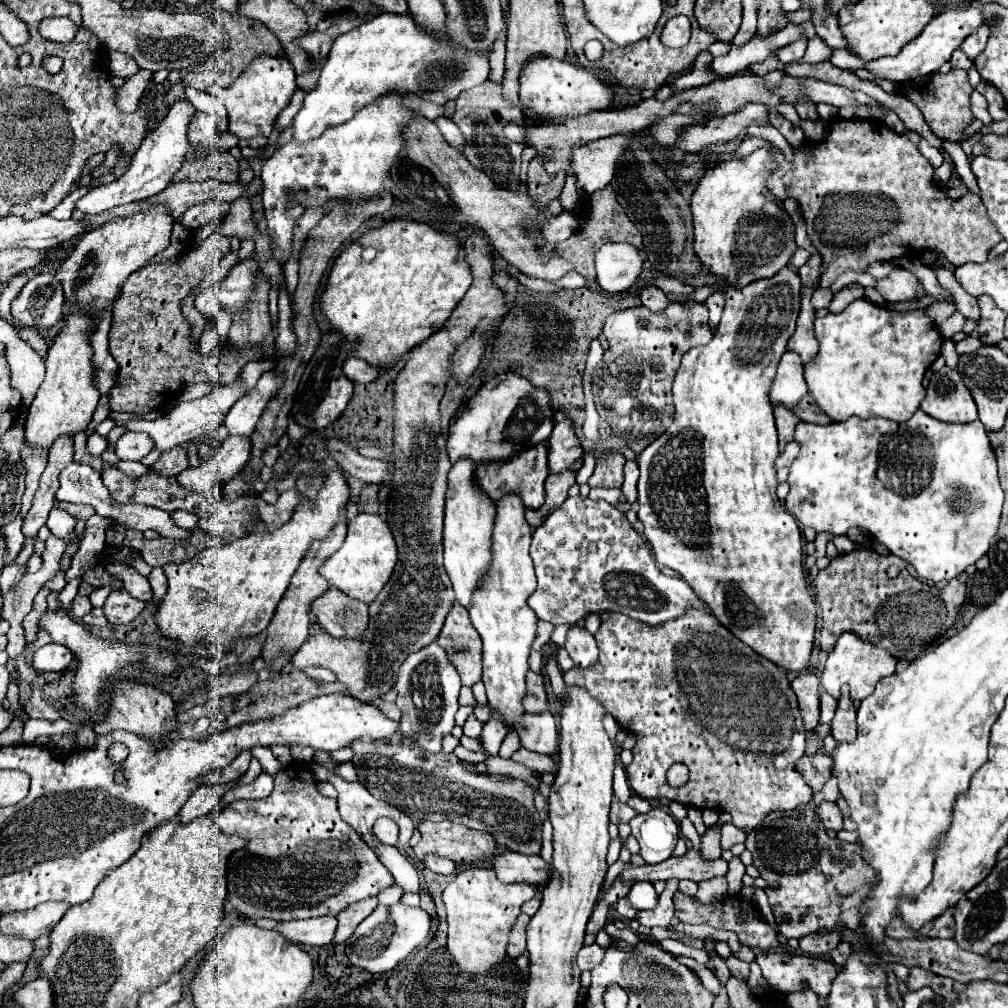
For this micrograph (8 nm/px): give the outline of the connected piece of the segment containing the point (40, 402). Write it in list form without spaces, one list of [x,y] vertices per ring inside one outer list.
[[[76,309],[66,317],[66,325],[54,339],[46,359],[46,379],[40,385],[28,415],[26,415],[26,439],[34,447],[50,447],[60,435],[74,435],[82,431],[94,415],[100,399],[100,391],[94,383],[94,349],[90,347],[90,337],[94,335],[92,311]]]

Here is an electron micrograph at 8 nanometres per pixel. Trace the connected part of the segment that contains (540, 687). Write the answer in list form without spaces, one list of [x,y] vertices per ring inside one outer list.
[[[534,671],[526,673],[526,695],[522,699],[522,705],[528,713],[540,713],[540,711],[548,709],[548,699],[546,699],[542,675],[538,675]]]

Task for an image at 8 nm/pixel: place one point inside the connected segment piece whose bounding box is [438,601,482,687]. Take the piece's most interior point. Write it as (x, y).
(463, 644)

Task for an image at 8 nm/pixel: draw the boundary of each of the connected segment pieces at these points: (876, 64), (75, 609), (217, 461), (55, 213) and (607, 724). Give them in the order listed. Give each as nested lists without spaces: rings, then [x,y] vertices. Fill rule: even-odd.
[[[968,5],[964,9],[944,11],[944,13],[936,15],[928,23],[928,27],[924,27],[924,33],[920,33],[918,39],[912,39],[912,43],[906,43],[898,55],[870,61],[870,63],[864,65],[864,69],[870,71],[874,77],[888,79],[892,83],[902,83],[906,79],[914,79],[914,77],[920,77],[920,75],[930,75],[930,73],[938,71],[940,65],[944,65],[950,59],[950,55],[960,47],[960,43],[976,27],[980,27],[980,23],[984,23],[984,17],[982,17],[982,11],[978,7]]]
[[[76,595],[74,597],[74,603],[72,603],[72,617],[74,619],[82,619],[86,613],[92,611],[92,603],[88,597],[82,597],[82,595]]]
[[[228,437],[206,463],[188,467],[178,475],[178,483],[188,491],[200,491],[210,497],[214,481],[230,481],[242,471],[252,455],[250,437]]]
[[[88,185],[87,187],[76,189],[64,198],[63,201],[49,215],[57,220],[67,220],[71,218],[72,210],[75,207],[76,201],[86,195],[91,188],[92,185]]]
[[[606,713],[603,719],[603,725],[613,745],[615,747],[621,748],[621,744],[616,742],[615,739],[617,732],[620,730],[618,722],[614,719],[614,717],[612,717],[612,715]]]

